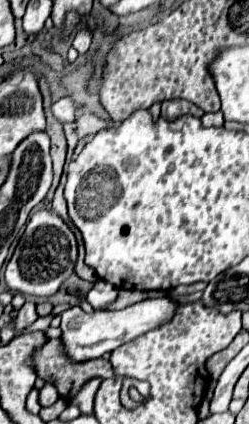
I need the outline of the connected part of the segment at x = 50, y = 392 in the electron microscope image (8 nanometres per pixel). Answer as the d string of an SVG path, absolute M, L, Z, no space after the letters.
M43 384L43 388L39 390L39 404L45 408L45 406L53 406L57 400L59 400L57 390L51 384Z

